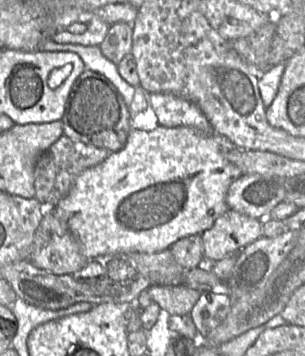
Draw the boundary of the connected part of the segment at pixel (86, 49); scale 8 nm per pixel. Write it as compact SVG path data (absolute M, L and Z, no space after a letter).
M46 38L38 50L52 52L73 52L80 56L88 70L101 73L107 77L120 91L126 105L129 107L133 101L136 87L127 83L119 74L117 65L107 59L99 46L84 46L80 44L56 43Z

